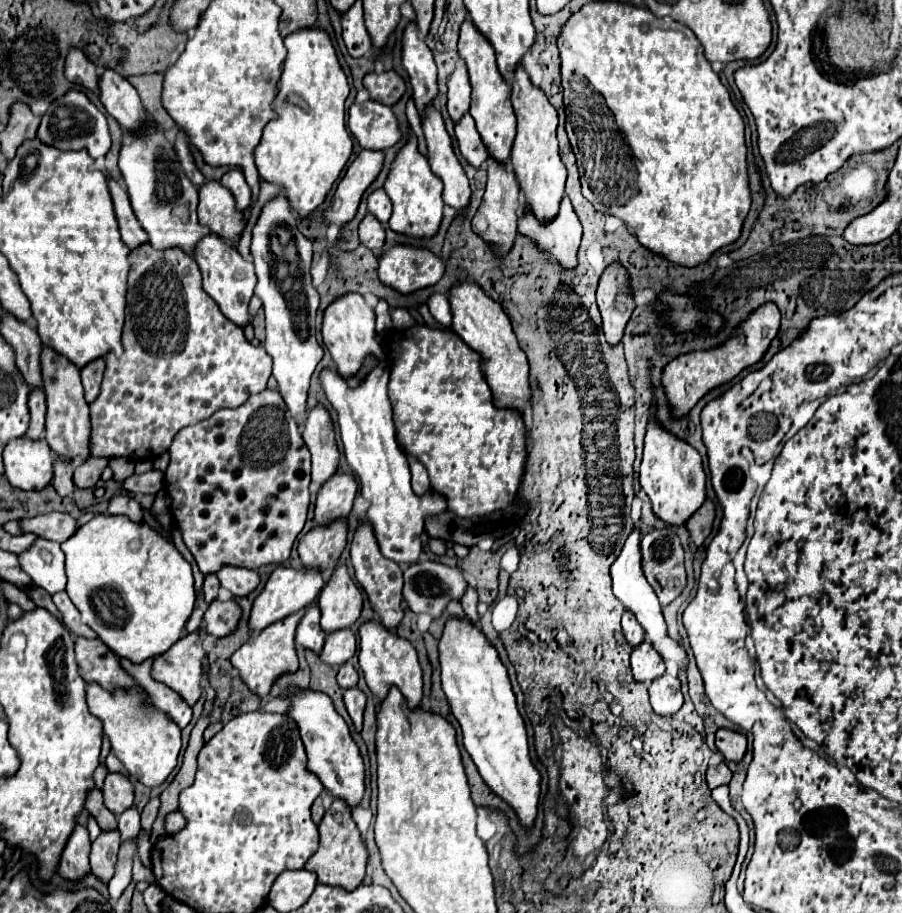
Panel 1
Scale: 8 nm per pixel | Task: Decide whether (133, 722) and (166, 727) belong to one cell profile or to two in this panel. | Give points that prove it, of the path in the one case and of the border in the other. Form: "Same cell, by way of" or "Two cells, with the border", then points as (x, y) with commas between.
Same cell, by way of (149, 728)

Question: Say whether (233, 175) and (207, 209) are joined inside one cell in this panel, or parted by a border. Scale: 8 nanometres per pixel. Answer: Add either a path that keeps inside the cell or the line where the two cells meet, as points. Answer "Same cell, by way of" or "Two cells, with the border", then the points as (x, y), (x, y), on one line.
Two cells, with the border (220, 182), (226, 188), (228, 188), (228, 190), (230, 190), (235, 200), (236, 210), (242, 213)

